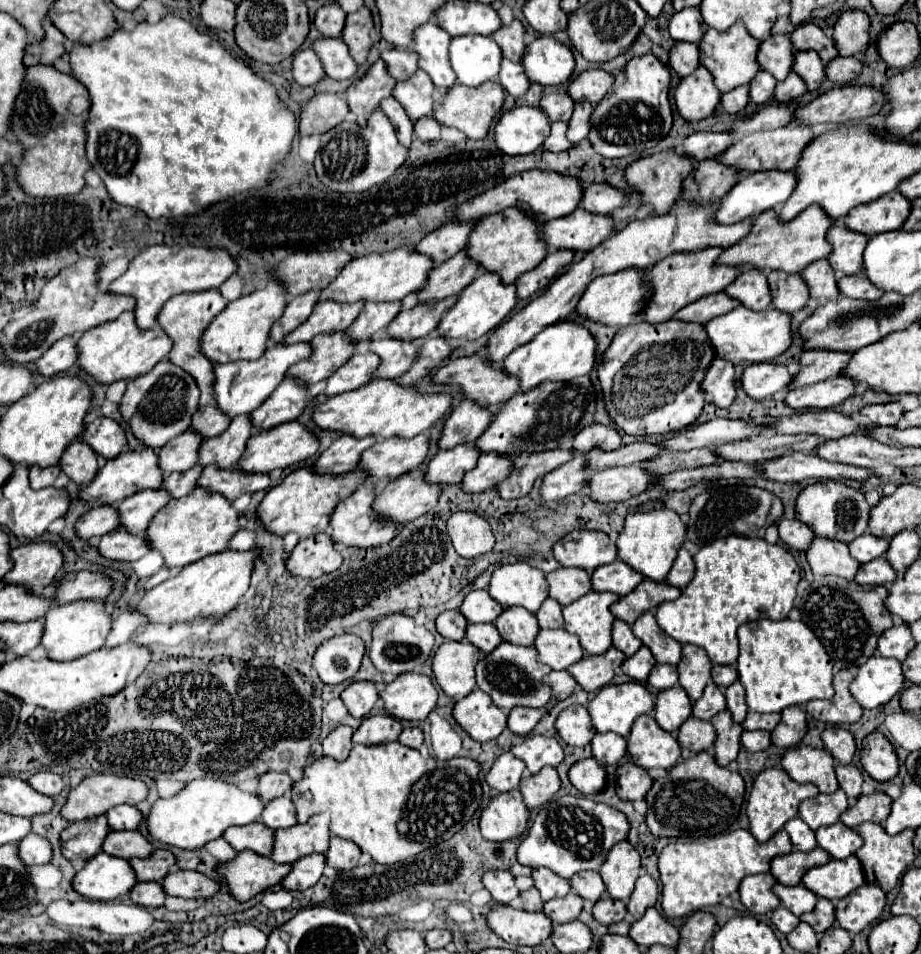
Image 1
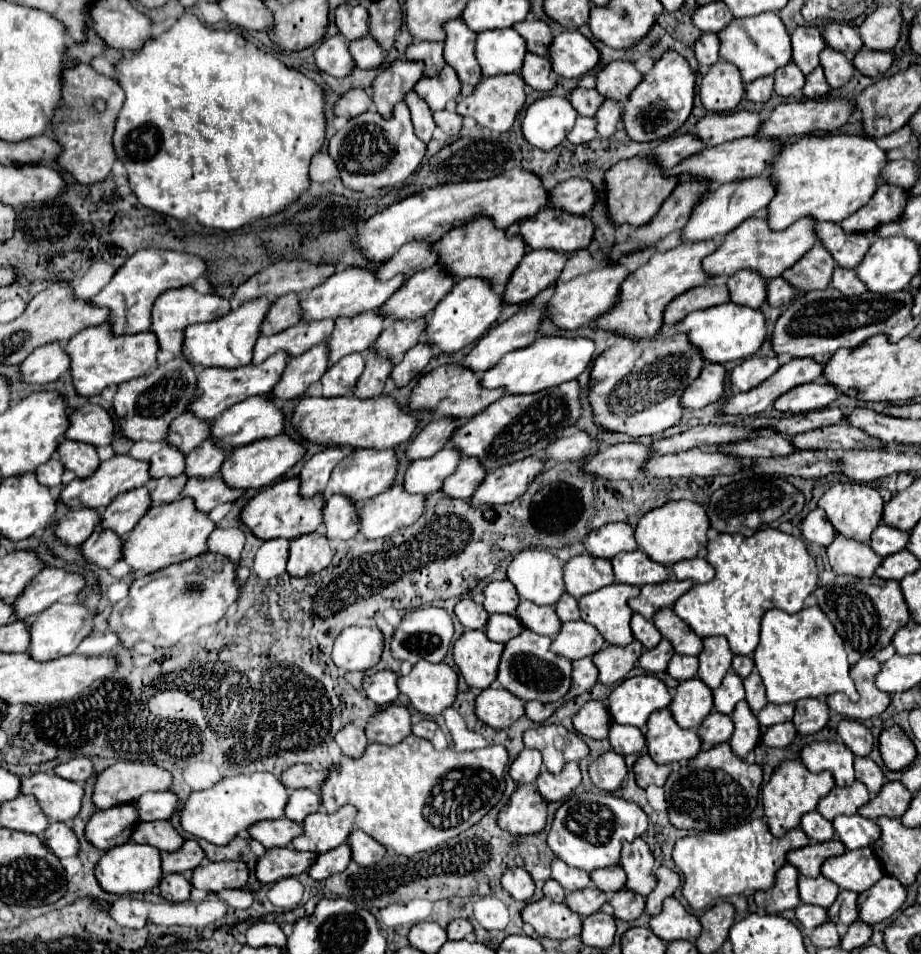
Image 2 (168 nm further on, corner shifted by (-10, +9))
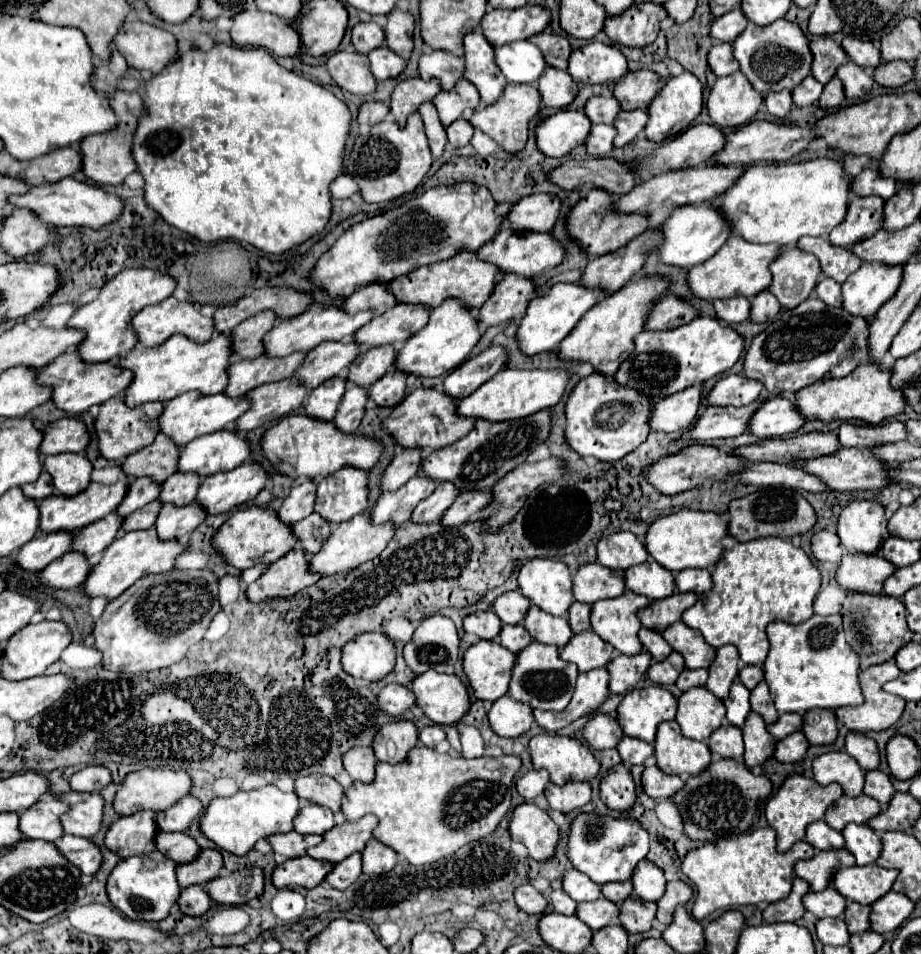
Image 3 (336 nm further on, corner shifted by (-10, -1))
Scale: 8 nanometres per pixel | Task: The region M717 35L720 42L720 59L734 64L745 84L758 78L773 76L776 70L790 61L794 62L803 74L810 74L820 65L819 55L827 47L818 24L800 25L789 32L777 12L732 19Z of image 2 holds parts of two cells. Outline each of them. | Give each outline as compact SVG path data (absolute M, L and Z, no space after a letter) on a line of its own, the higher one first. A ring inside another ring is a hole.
M777 12L732 19L717 35L720 42L720 59L734 64L740 71L742 81L745 84L758 78L773 76L776 70L791 61L790 32Z
M818 24L797 26L790 32L790 41L791 61L800 68L803 74L810 74L820 65L819 55L827 47Z

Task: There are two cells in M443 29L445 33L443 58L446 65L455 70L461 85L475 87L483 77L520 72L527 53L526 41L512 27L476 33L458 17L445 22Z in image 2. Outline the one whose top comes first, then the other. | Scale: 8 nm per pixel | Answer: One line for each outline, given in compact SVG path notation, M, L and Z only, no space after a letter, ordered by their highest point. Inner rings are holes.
M461 17L445 22L443 58L455 70L461 85L476 86L483 79L475 57L476 31L470 30Z
M512 27L477 33L475 57L483 77L519 73L526 53L526 41Z

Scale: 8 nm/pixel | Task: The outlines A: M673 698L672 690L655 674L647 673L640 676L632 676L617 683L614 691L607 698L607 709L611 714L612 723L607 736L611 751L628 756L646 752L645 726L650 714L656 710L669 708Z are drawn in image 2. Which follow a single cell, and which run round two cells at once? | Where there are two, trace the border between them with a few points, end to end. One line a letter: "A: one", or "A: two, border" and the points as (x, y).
A: two, border (612, 722), (628, 724), (643, 730)

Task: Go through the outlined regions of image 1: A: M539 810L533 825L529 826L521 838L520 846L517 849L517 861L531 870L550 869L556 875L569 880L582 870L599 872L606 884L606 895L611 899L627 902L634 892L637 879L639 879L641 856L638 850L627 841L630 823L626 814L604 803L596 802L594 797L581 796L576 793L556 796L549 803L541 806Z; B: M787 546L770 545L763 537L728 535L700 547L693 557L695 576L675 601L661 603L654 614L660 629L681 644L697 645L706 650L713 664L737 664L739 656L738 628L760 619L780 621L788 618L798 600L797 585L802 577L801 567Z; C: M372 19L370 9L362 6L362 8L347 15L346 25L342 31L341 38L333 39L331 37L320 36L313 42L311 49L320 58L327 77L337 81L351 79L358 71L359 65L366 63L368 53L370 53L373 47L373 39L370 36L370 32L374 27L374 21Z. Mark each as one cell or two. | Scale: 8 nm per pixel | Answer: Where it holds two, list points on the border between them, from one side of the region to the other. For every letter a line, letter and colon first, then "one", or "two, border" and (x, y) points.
A: two, border (626, 840), (620, 840), (607, 853), (606, 858), (599, 866), (599, 871)
B: one
C: two, border (341, 37), (350, 52), (358, 66)

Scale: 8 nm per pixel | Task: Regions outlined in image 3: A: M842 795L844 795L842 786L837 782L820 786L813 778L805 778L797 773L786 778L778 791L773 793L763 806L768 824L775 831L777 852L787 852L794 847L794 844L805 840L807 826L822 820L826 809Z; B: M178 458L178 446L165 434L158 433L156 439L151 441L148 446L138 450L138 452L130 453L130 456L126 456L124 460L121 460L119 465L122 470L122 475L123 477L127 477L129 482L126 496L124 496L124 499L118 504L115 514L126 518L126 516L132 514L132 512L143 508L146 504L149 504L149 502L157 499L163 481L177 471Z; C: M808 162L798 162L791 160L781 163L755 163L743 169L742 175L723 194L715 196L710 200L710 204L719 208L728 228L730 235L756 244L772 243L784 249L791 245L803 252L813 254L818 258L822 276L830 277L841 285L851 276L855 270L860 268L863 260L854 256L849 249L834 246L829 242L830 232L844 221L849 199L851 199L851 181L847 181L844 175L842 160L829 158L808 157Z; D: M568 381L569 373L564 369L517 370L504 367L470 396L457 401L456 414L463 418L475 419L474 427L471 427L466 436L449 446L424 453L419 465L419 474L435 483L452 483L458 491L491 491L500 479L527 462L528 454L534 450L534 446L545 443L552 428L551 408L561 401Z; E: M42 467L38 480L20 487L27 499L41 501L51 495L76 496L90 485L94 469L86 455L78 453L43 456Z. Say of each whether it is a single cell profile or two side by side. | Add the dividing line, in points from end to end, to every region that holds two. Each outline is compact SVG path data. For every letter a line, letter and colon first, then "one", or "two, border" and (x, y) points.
A: one
B: two, border (129, 479), (146, 476), (160, 485)
C: two, border (827, 238), (804, 235), (797, 244)
D: two, border (550, 409), (541, 409), (518, 419), (503, 421), (475, 420)
E: two, border (43, 469), (51, 477), (53, 494)

